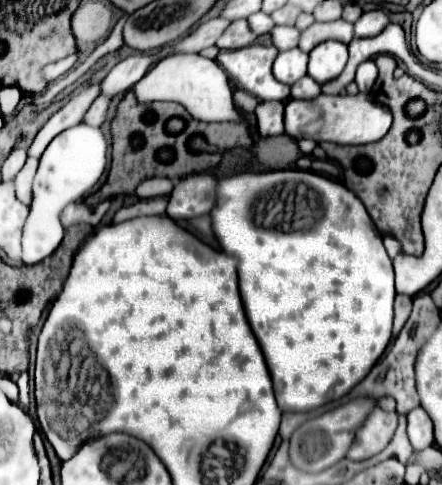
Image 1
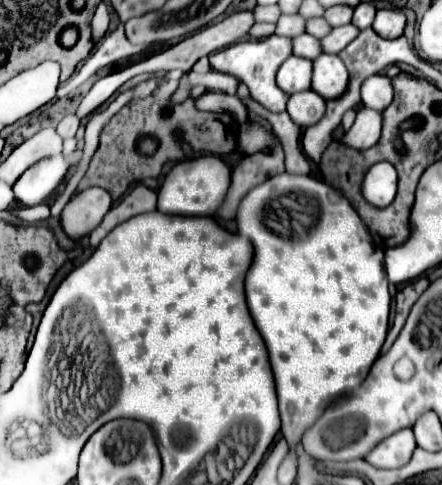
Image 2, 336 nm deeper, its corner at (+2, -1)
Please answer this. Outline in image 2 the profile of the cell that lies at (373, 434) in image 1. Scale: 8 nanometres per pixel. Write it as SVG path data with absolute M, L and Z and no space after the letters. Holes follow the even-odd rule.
M405 428L399 430L397 434L391 434L385 442L377 444L367 454L365 460L375 468L401 468L411 460L415 448L417 448L415 436L411 430Z

